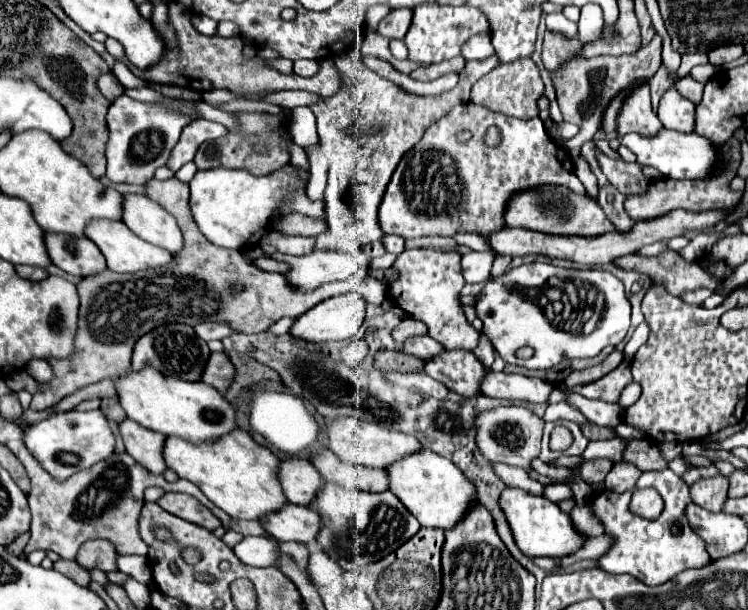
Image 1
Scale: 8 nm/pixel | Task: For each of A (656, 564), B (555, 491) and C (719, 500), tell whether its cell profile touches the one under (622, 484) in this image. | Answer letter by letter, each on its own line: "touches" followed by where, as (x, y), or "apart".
A: touches (616, 491)
B: apart
C: apart

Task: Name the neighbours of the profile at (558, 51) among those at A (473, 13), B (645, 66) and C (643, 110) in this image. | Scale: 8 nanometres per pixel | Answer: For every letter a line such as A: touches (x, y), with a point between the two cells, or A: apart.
A: apart
B: touches (565, 63)
C: apart

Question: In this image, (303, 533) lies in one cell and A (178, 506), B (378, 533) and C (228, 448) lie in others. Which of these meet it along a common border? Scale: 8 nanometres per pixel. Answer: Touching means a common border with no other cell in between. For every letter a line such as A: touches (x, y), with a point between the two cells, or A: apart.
A: apart
B: touches (321, 521)
C: touches (275, 513)

